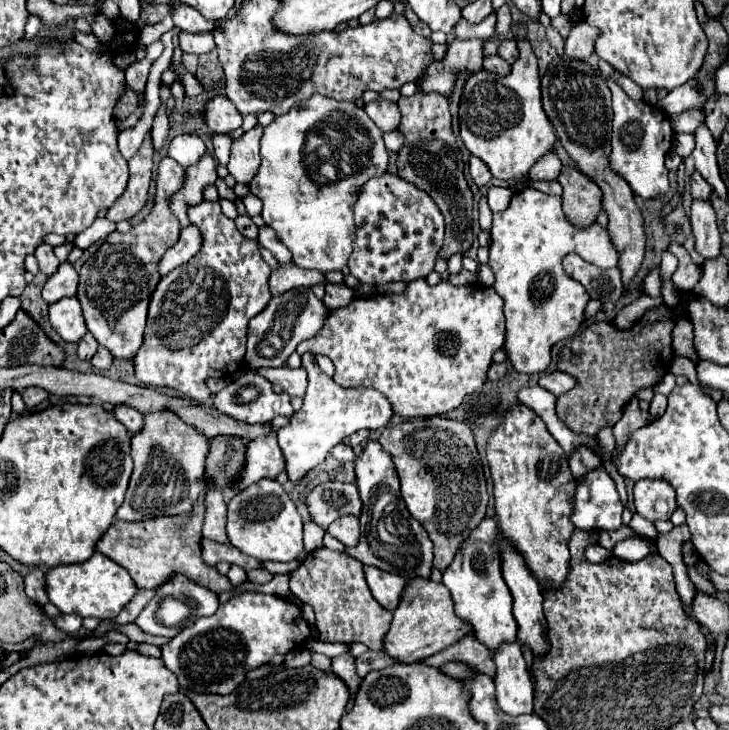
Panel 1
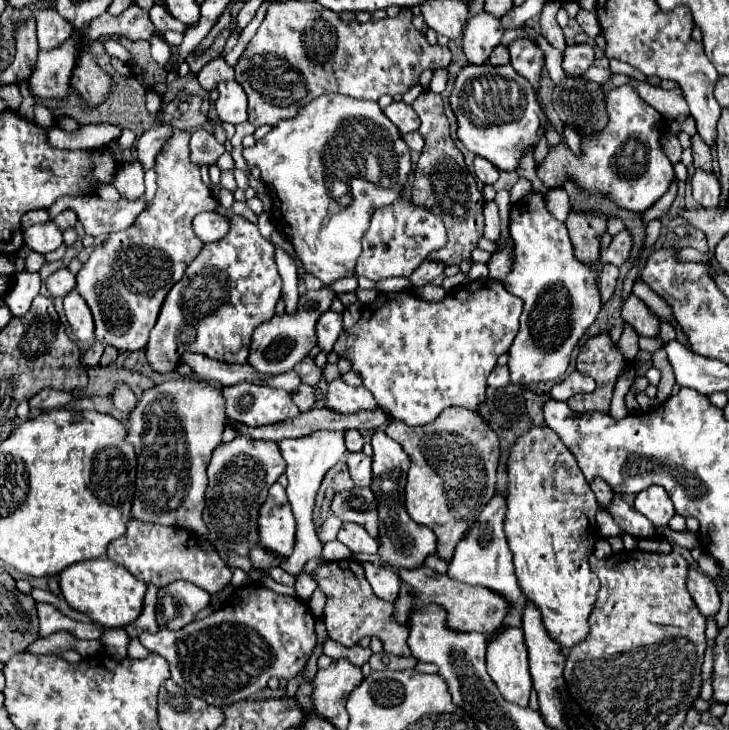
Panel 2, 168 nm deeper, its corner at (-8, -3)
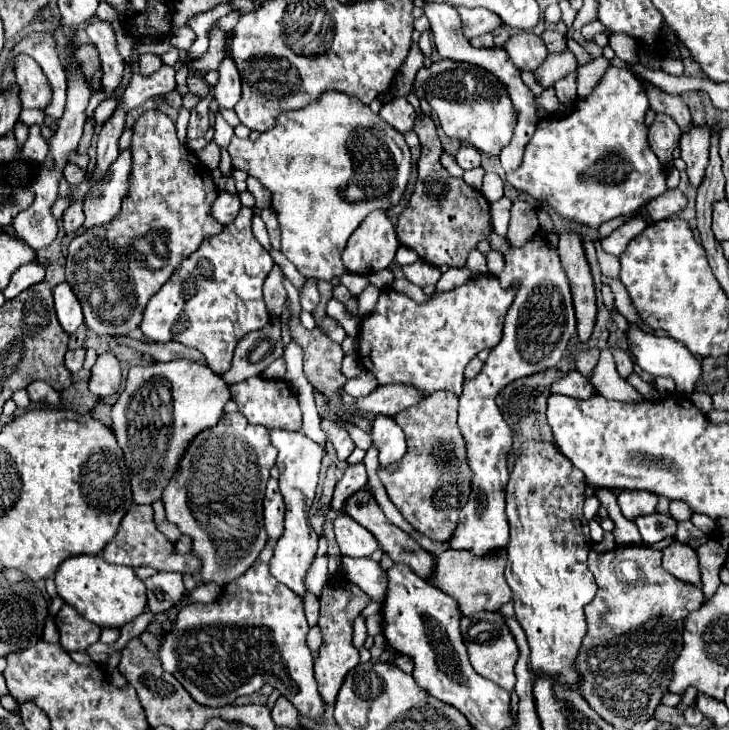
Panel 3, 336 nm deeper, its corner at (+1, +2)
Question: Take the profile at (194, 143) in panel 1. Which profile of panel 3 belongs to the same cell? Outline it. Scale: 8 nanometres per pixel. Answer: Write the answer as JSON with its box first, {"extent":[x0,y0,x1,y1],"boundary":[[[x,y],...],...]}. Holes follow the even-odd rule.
{"extent":[187,100,209,138],"boundary":[[[201,100],[191,110],[191,120],[187,126],[187,138],[201,138],[207,130],[209,130],[209,104]]]}

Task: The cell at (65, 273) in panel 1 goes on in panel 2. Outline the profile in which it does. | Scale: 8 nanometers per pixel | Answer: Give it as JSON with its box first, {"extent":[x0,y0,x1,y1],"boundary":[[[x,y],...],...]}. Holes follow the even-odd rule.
{"extent":[46,269,76,297],"boundary":[[[58,269],[46,279],[46,289],[52,297],[66,297],[70,291],[76,289],[76,275],[68,269]]]}

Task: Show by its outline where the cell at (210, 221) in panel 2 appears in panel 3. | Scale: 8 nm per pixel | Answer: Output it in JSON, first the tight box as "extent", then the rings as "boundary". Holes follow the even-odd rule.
{"extent":[213,190,241,224],"boundary":[[[227,190],[219,192],[215,204],[213,204],[213,216],[217,220],[221,220],[223,224],[229,224],[235,220],[235,216],[239,214],[241,210],[241,200],[239,200],[239,194],[231,194]]]}

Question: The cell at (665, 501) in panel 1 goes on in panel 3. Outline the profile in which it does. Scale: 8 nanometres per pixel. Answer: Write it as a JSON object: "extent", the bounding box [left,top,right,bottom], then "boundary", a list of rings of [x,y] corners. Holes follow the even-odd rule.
{"extent":[619,490,657,520],"boundary":[[[623,490],[619,494],[619,506],[623,516],[633,520],[637,516],[653,514],[657,506],[657,496],[653,492],[643,492],[643,490]]]}

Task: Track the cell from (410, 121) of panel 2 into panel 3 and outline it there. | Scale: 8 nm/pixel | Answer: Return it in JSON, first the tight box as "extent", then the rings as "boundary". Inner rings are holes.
{"extent":[379,98,415,134],"boundary":[[[393,98],[393,100],[389,100],[381,108],[379,116],[389,126],[393,126],[397,132],[401,132],[401,134],[411,130],[413,124],[415,124],[415,108],[407,102],[407,98]]]}

